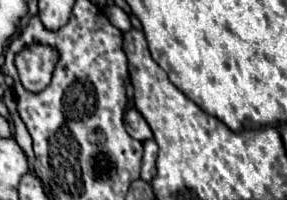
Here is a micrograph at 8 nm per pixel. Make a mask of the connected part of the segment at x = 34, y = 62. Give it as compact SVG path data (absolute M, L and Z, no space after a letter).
M42 42L24 46L16 54L16 68L20 74L22 86L32 94L42 92L52 80L58 58L60 58L60 52L54 46L48 46Z

